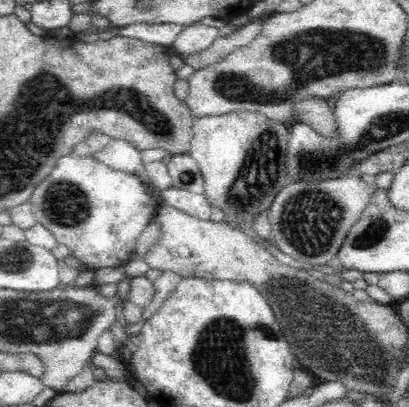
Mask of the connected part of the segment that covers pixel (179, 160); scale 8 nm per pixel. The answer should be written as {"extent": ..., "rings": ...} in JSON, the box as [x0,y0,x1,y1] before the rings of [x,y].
{"extent":[166,151,205,193],"rings":[[[190,151],[173,153],[166,160],[168,173],[172,177],[172,185],[179,189],[186,189],[193,193],[203,193],[205,189],[205,178],[203,177],[200,165]]]}

